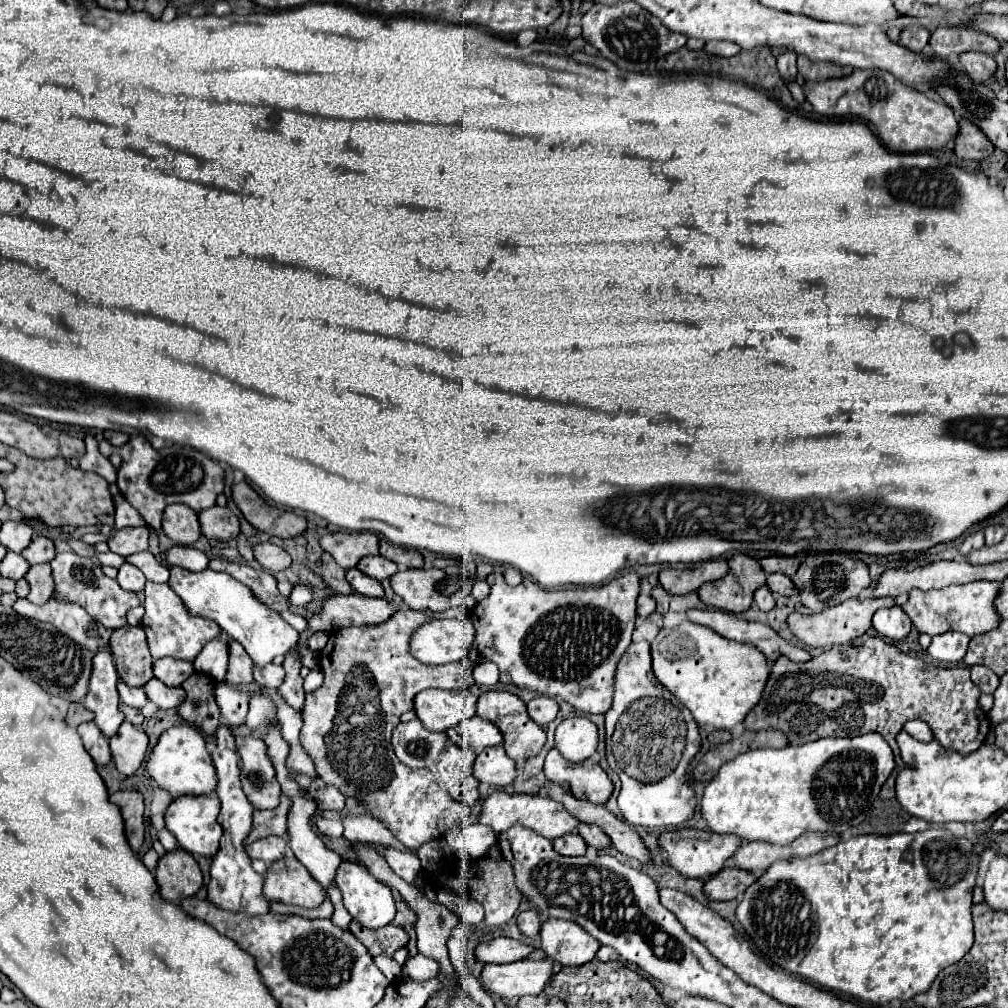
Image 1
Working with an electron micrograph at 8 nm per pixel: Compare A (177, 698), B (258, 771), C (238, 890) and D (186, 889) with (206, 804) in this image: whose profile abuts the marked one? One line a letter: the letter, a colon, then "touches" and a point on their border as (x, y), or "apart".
A: apart
B: apart
C: touches (218, 824)
D: touches (187, 851)

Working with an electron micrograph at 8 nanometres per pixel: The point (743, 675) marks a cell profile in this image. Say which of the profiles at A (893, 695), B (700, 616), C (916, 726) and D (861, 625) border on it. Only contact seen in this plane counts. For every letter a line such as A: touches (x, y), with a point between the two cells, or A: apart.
A: touches (760, 695)
B: touches (728, 638)
C: apart
D: apart

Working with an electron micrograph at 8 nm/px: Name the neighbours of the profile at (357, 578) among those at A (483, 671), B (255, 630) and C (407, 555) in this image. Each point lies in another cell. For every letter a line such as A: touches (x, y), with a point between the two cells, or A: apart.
A: apart
B: apart
C: apart

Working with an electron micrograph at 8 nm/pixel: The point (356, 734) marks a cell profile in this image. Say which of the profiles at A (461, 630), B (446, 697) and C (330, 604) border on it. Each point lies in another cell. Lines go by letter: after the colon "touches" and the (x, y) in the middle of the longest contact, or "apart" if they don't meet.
A: touches (409, 642)
B: touches (436, 688)
C: touches (365, 624)

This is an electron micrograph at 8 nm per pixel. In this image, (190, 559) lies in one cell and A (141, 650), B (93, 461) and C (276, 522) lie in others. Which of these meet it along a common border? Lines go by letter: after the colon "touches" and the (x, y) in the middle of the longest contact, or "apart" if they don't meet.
A: apart
B: apart
C: apart

